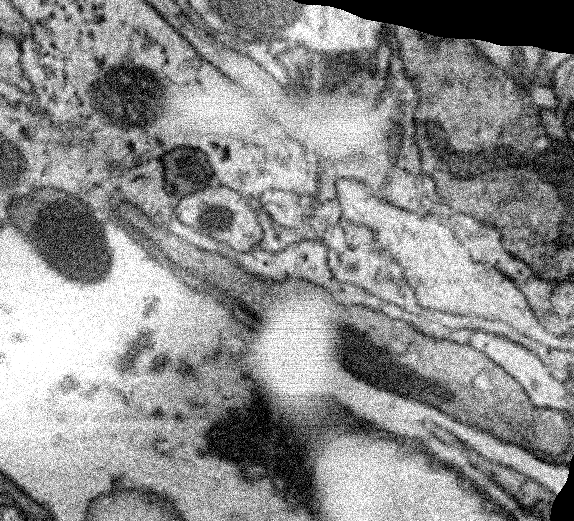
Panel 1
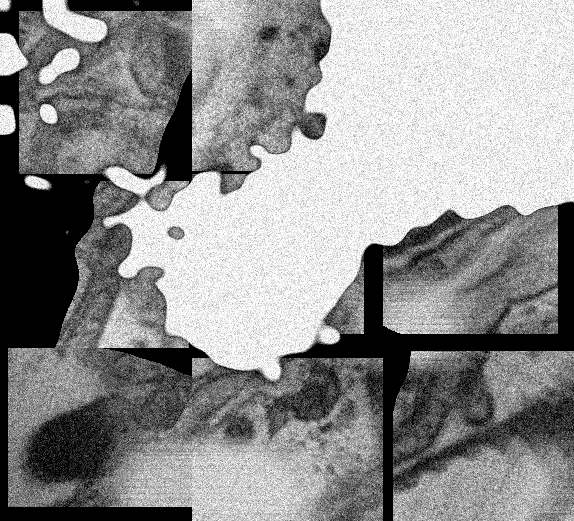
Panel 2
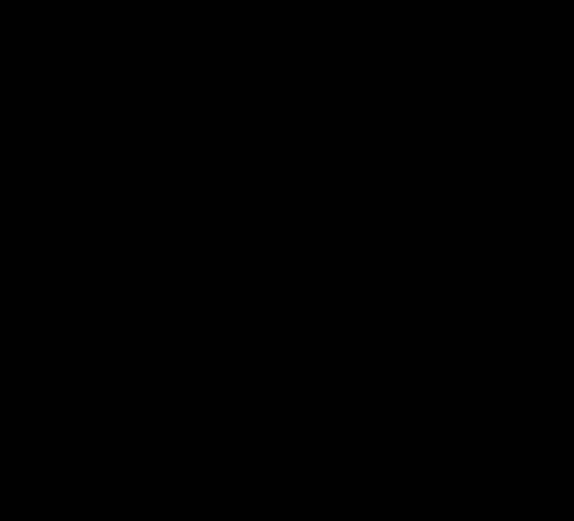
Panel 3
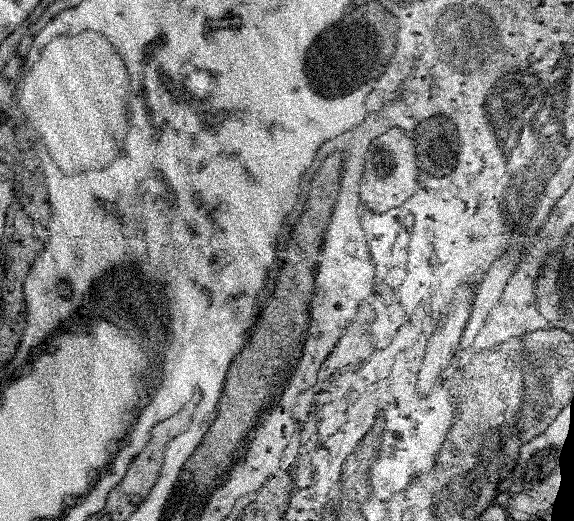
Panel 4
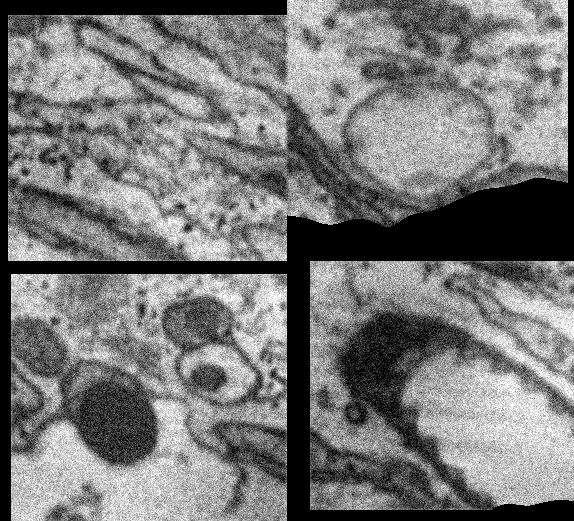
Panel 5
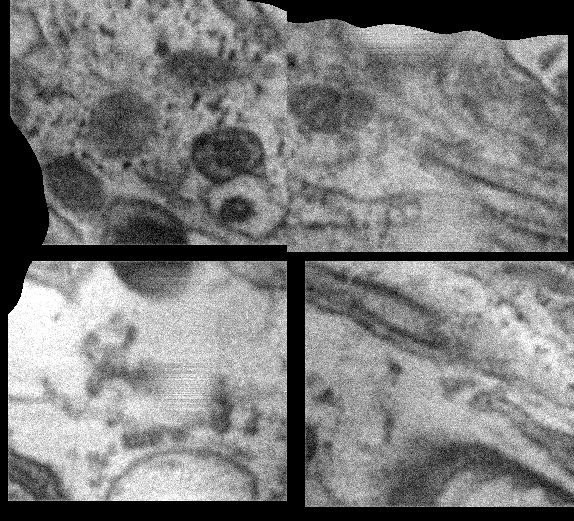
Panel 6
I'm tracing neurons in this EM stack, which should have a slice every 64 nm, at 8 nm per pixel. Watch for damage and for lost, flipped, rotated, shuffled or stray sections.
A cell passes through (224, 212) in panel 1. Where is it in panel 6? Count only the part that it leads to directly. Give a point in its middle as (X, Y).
(239, 203)

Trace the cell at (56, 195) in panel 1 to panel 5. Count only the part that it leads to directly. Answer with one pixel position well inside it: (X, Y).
(106, 406)

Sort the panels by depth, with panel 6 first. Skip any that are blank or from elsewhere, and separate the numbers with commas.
6, 5, 4, 2, 1

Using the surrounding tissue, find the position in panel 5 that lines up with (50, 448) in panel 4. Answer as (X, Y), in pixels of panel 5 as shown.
(508, 429)

